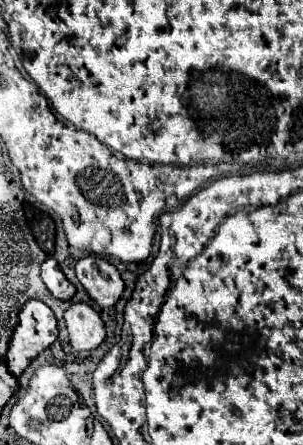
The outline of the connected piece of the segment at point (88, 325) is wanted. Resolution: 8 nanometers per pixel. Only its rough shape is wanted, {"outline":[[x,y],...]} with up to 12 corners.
{"outline":[[85,302],[65,312],[69,344],[95,350],[105,340],[101,316]]}

